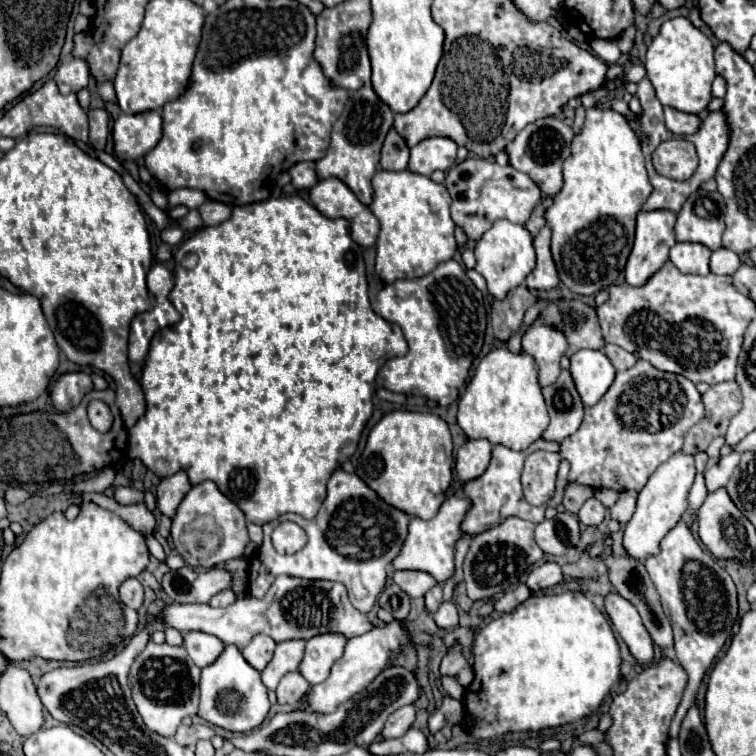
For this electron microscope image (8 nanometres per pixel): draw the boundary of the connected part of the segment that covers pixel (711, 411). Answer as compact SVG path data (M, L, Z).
M736 382L714 384L708 388L702 400L706 406L706 418L692 426L686 434L682 446L684 454L702 452L714 438L724 436L728 420L740 410L740 388L736 388Z

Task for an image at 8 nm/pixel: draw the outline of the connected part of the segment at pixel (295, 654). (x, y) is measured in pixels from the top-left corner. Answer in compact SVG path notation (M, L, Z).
M290 640L290 642L280 642L274 650L274 658L270 664L260 672L262 684L268 690L274 690L280 682L280 678L288 672L298 670L300 656L304 656L304 640Z

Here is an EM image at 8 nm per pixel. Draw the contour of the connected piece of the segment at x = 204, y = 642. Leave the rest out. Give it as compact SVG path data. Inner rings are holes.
M188 632L188 636L184 636L184 648L198 668L206 668L222 654L224 644L220 644L216 636L208 636L204 632Z

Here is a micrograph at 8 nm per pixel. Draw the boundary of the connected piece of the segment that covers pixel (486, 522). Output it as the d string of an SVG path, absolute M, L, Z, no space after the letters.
M536 440L534 444L530 444L526 450L522 452L514 452L506 446L494 446L492 448L492 460L490 460L490 466L486 468L486 472L470 482L466 482L462 486L462 496L466 500L470 500L470 508L460 524L460 530L464 534L480 534L480 532L486 532L488 528L504 522L508 516L520 516L524 520L530 520L530 522L542 522L544 520L544 510L548 506L556 508L560 502L562 502L562 494L564 494L564 488L568 484L568 462L562 460L562 468L558 472L558 480L556 480L556 494L542 506L530 506L522 494L522 484L520 484L520 474L522 474L522 464L524 464L524 458L536 450L548 450L548 452L558 452L560 450L560 444L556 442L548 442L548 440Z

